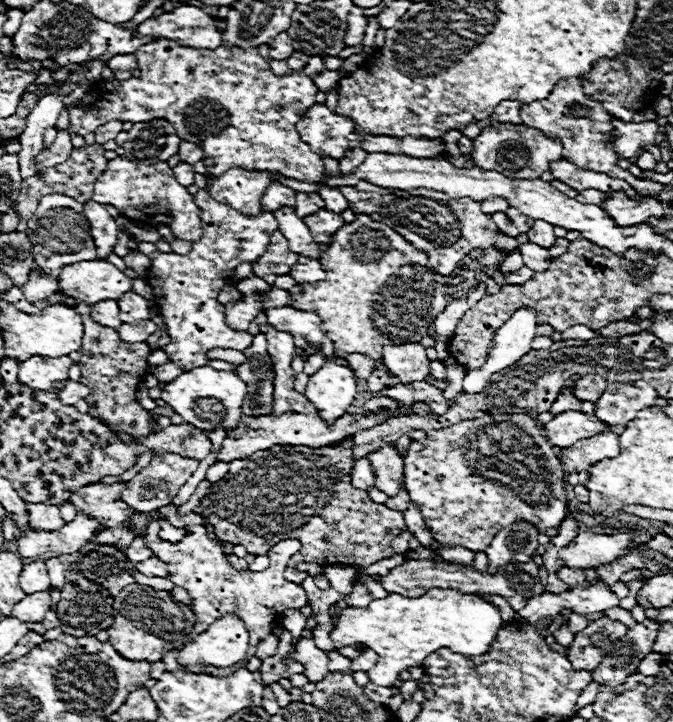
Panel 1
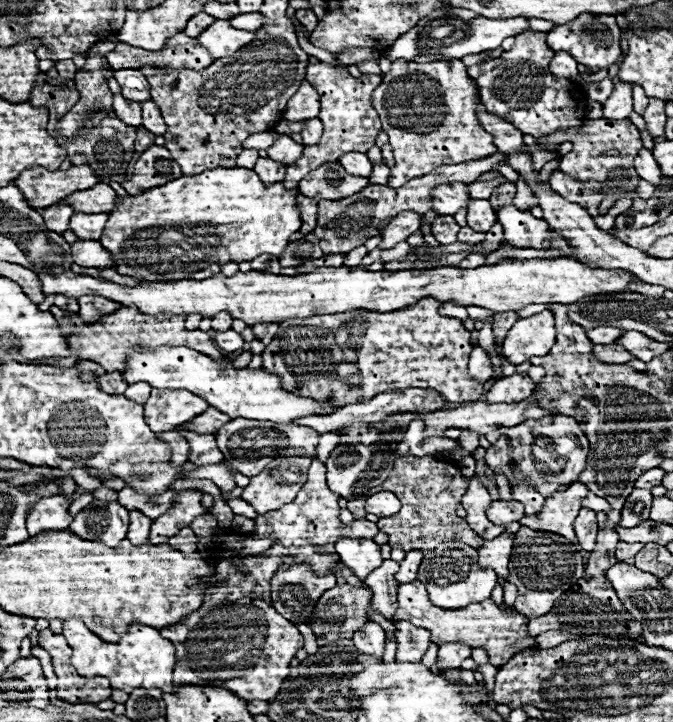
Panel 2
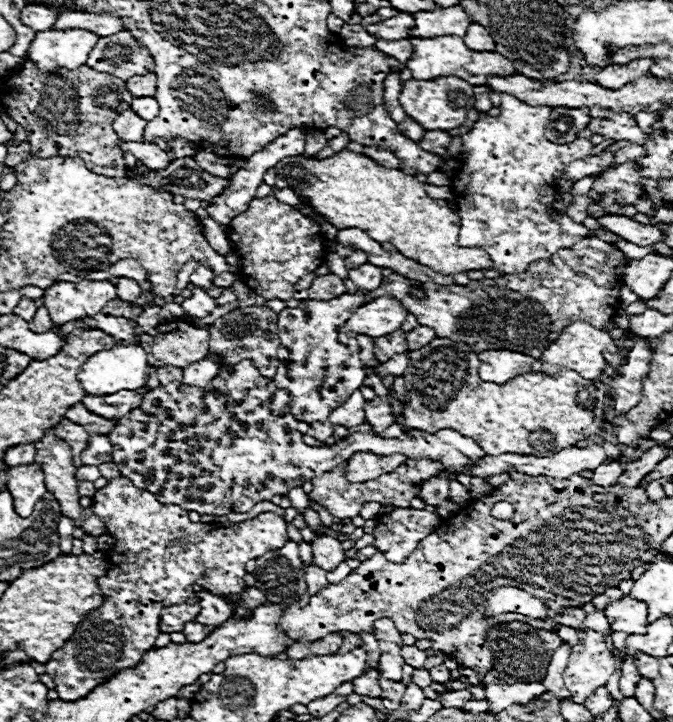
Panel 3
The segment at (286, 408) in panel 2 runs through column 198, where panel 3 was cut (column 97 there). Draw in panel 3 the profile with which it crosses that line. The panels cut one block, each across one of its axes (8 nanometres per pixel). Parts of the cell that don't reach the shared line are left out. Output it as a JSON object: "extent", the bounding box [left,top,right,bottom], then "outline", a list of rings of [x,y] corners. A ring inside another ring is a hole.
{"extent":[78,344,148,396],"outline":[[[116,344],[112,350],[102,350],[102,352],[96,352],[92,358],[88,358],[78,372],[78,380],[86,394],[106,396],[120,390],[138,390],[146,386],[146,380],[148,380],[146,368],[148,368],[148,360],[140,344],[128,344],[128,346]]]}

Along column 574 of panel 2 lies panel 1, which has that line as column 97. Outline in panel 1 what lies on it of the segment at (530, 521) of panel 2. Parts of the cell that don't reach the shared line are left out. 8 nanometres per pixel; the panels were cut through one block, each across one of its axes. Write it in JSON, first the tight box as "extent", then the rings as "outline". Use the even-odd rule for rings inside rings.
{"extent":[70,482,132,554],"outline":[[[94,482],[90,486],[82,486],[82,490],[74,492],[70,502],[76,506],[78,514],[92,514],[94,518],[104,522],[104,528],[98,536],[98,544],[110,544],[118,548],[122,554],[126,554],[132,534],[122,528],[122,522],[130,516],[130,508],[124,502],[118,502],[120,492],[124,490],[126,482],[114,482],[114,484],[102,484]]]}

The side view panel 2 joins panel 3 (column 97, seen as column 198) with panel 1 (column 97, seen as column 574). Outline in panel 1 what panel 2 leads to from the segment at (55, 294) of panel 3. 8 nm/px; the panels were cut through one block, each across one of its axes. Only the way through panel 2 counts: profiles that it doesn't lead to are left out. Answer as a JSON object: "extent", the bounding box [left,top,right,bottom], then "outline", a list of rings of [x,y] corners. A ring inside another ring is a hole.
{"extent":[58,260,132,304],"outline":[[[82,260],[62,268],[58,288],[66,296],[96,304],[100,300],[118,300],[124,292],[132,290],[132,280],[110,262]]]}

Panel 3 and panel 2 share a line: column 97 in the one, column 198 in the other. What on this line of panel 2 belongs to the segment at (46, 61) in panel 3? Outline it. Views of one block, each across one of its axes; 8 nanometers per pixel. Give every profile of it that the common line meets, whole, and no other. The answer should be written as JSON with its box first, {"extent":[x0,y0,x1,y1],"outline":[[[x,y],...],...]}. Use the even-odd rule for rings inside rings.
{"extent":[196,20,254,58],"outline":[[[216,20],[196,40],[206,48],[212,58],[224,58],[238,52],[242,46],[252,42],[254,32],[232,28],[228,20]]]}

